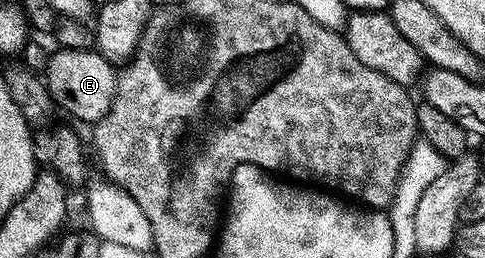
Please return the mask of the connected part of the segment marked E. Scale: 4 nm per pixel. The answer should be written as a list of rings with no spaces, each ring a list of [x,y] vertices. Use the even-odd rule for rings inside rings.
[[[63,47],[55,51],[55,55],[47,61],[46,73],[44,72],[45,85],[51,98],[72,118],[79,119],[87,125],[99,123],[108,113],[114,100],[115,68],[94,49]]]

